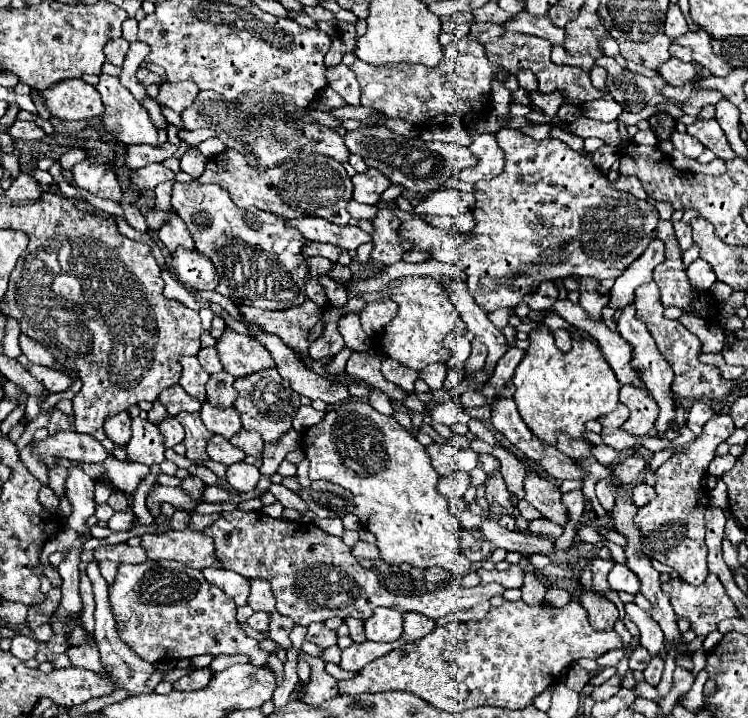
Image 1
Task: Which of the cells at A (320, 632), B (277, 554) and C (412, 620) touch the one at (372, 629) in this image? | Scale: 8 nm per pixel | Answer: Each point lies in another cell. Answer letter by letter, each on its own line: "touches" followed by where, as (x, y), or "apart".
A: apart
B: touches (384, 606)
C: touches (402, 624)

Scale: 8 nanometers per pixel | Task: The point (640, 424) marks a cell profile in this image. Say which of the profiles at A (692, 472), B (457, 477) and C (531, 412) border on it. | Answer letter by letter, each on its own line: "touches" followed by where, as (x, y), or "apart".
A: apart
B: apart
C: touches (618, 393)

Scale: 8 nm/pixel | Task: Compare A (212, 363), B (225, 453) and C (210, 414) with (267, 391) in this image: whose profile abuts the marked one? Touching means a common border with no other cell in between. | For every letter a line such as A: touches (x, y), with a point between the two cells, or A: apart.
A: apart
B: apart
C: touches (239, 416)

